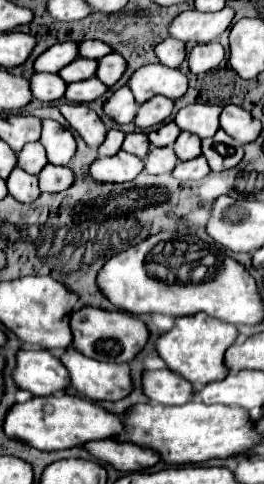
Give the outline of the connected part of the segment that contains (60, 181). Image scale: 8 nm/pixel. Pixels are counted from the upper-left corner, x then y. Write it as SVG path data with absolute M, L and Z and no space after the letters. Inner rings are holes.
M51 163L45 165L37 177L39 177L39 189L47 193L65 191L73 183L73 171L69 167L55 167Z

